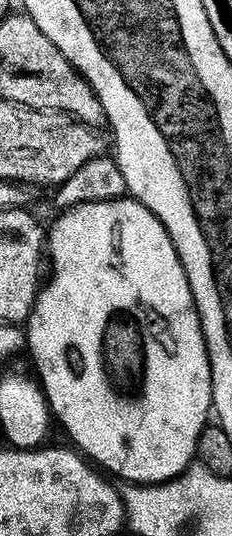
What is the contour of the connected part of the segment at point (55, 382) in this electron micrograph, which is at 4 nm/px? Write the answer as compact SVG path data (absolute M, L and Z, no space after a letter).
M128 195L114 201L76 205L74 209L64 210L60 216L61 218L54 223L53 230L50 228L47 233L47 257L48 260L49 257L53 260L53 278L46 285L44 282L40 286L27 322L27 353L33 356L33 365L38 373L36 376L45 393L45 400L49 403L49 412L55 418L56 424L58 421L65 428L66 435L74 441L70 442L94 466L100 467L118 482L130 485L158 485L164 481L172 481L194 464L199 435L205 430L213 408L209 352L205 349L201 320L193 302L193 292L187 283L187 275L183 271L183 263L161 220L143 203L133 200Z

